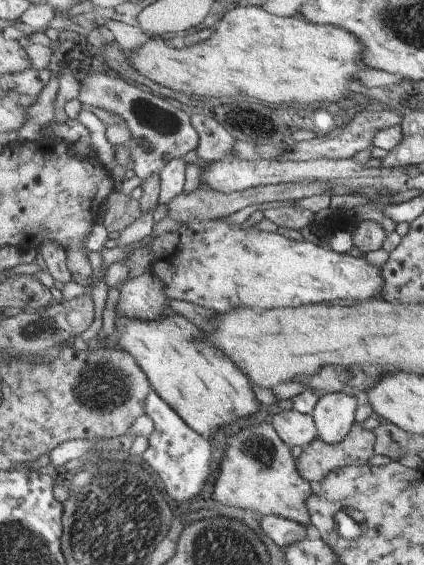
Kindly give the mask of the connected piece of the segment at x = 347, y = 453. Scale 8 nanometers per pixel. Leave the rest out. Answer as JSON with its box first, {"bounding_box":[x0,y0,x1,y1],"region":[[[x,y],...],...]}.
{"bounding_box":[300,422,378,486],"region":[[[361,422],[355,423],[342,442],[332,444],[319,437],[300,455],[301,475],[318,486],[332,471],[365,465],[378,453],[377,440],[375,431],[365,429]]]}

